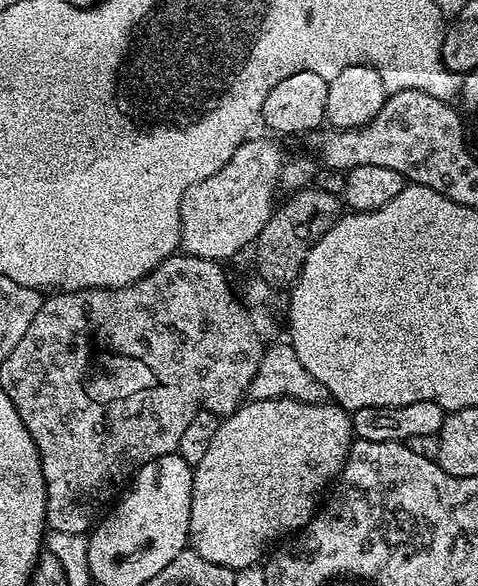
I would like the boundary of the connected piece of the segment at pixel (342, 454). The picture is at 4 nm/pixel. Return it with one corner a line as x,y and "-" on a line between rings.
279,396
276,400
249,399
241,404
234,415
221,419
202,462
193,467
188,531
191,551
202,554
206,562
218,562
218,566
233,570
260,564
272,539
283,541
316,515
316,499
344,469
353,439
351,415
335,402
311,404

